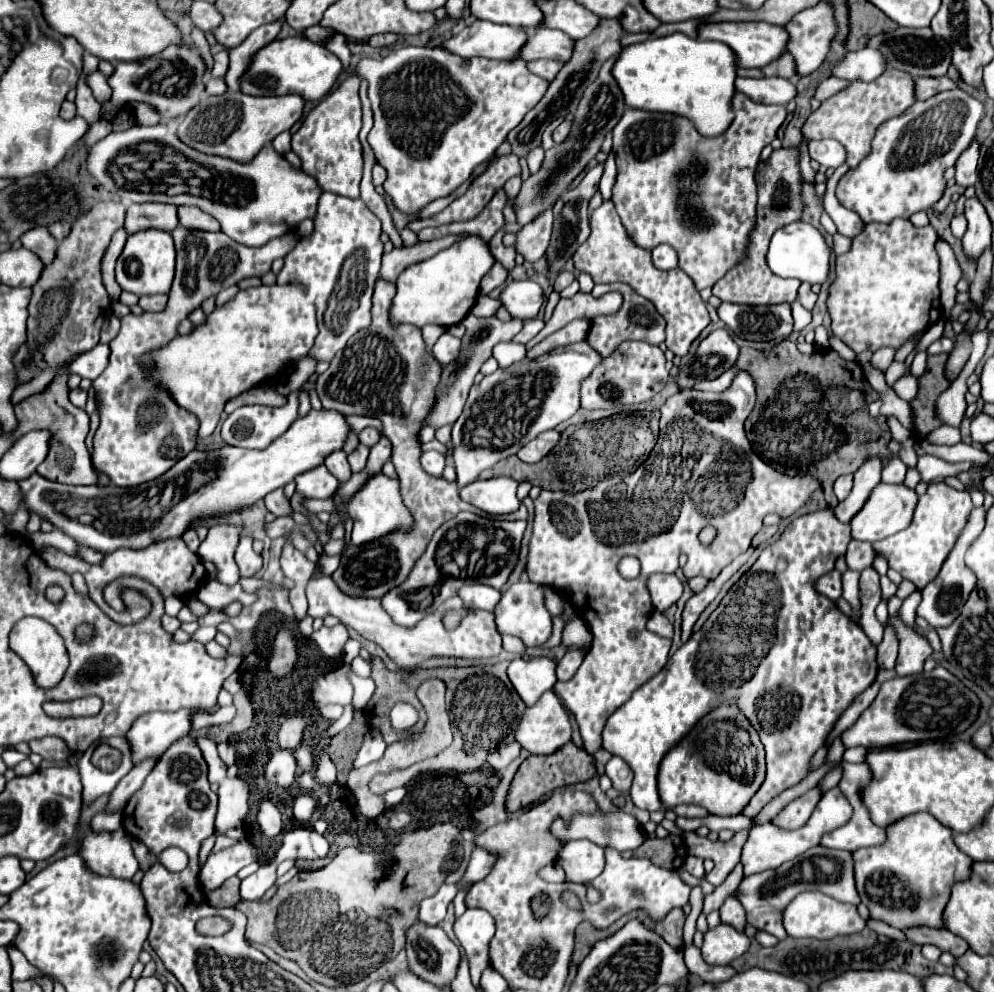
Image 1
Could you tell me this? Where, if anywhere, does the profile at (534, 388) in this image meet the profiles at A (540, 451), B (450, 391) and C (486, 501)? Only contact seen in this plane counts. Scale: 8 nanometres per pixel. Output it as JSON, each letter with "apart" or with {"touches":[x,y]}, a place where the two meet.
{"A":{"touches":[534,438]},"B":{"touches":[464,405]},"C":{"touches":[469,482]}}

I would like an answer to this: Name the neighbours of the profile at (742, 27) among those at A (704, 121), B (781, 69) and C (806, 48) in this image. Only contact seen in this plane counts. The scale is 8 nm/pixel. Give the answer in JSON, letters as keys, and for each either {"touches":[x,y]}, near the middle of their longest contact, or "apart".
{"A":{"touches":[724,44]},"B":{"touches":[762,66]},"C":{"touches":[788,37]}}

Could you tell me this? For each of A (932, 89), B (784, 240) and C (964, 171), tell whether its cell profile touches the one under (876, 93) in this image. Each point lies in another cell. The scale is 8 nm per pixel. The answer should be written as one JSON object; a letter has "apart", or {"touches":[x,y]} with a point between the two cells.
{"A":{"touches":[915,88]},"B":"apart","C":"apart"}

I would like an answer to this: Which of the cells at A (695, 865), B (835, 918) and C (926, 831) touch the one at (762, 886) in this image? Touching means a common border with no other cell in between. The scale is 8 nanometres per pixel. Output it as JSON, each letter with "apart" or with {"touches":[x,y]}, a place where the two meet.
{"A":"apart","B":{"touches":[812,891]},"C":{"touches":[854,877]}}

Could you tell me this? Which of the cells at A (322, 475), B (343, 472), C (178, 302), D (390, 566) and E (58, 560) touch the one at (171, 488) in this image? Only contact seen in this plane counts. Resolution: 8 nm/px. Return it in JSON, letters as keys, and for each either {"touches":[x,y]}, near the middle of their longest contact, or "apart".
{"A":{"touches":[306,470]},"B":{"touches":[331,453]},"C":{"touches":[153,478]},"D":{"touches":[335,410]},"E":{"touches":[144,547]}}

